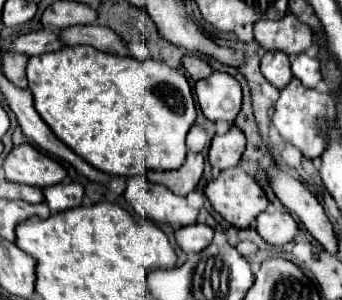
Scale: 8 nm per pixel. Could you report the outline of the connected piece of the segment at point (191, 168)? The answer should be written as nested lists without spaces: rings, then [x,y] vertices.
[[[187,153],[185,163],[173,171],[147,171],[147,179],[151,183],[165,185],[175,195],[189,195],[203,175],[203,155],[201,153]]]

